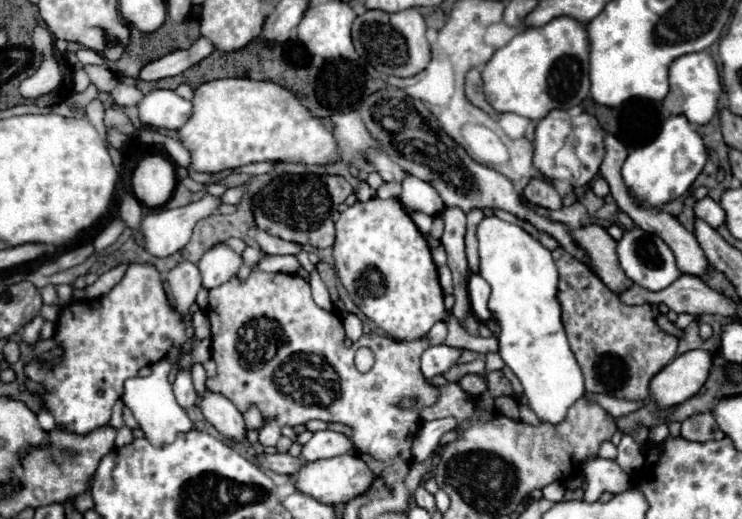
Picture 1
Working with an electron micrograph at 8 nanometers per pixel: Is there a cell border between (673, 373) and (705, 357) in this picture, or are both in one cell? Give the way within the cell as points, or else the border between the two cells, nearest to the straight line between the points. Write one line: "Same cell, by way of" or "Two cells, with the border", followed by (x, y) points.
Same cell, by way of (689, 372)

